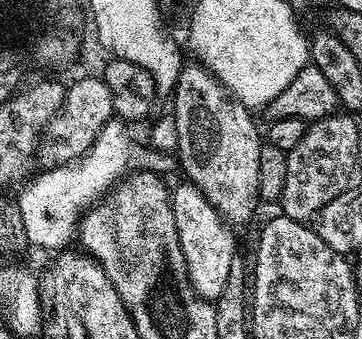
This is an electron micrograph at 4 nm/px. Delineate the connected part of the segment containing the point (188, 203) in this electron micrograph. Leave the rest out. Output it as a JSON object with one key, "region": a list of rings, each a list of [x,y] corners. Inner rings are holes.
{"region":[[[191,183],[183,184],[171,190],[178,243],[182,243],[182,255],[186,259],[186,271],[194,291],[198,291],[198,295],[208,301],[215,302],[222,295],[222,287],[226,287],[230,263],[234,263],[238,255],[236,237],[232,234],[233,226],[221,217],[219,211],[208,202],[206,195]]]}

